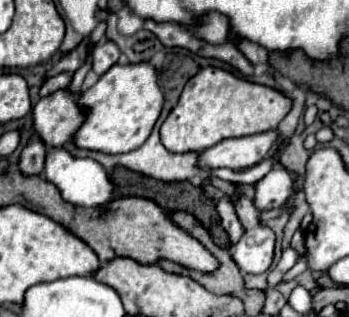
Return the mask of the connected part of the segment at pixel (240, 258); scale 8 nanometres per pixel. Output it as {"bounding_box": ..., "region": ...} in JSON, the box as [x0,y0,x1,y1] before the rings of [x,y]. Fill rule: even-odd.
{"bounding_box":[231,196,275,274],"region":[[[239,196],[235,202],[235,212],[243,222],[245,234],[231,248],[231,258],[241,272],[261,274],[271,266],[275,234],[271,228],[259,224],[259,212],[247,196]]]}

